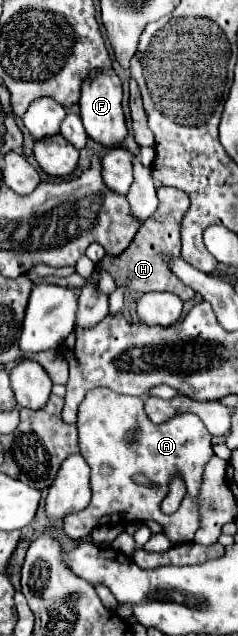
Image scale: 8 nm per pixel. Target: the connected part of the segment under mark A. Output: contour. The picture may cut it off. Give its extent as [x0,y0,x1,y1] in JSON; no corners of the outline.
[62,388,212,544]

